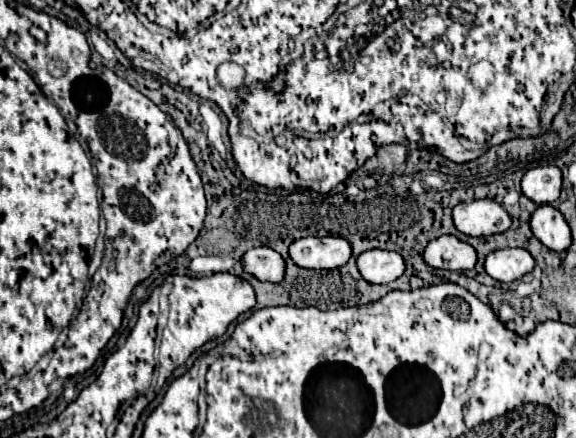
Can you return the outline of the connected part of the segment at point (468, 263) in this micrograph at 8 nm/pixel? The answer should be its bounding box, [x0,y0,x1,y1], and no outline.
[423,236,477,270]

